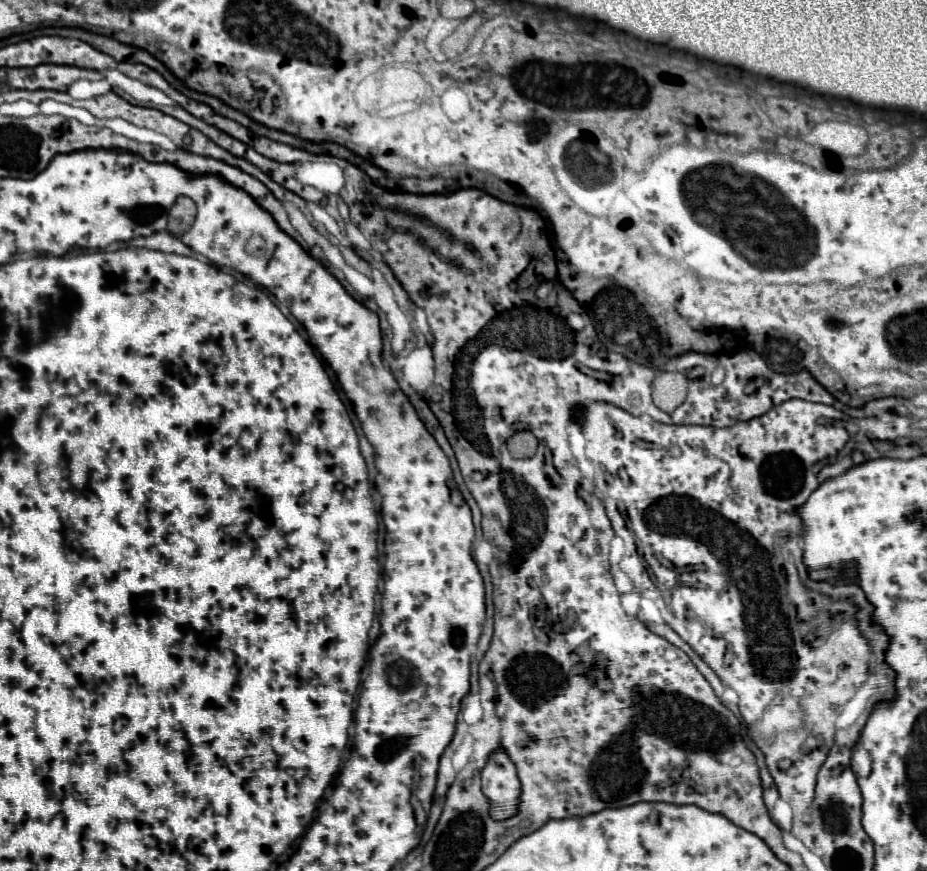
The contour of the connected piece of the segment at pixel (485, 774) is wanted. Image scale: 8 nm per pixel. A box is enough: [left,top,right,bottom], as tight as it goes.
[482,748,520,820]

